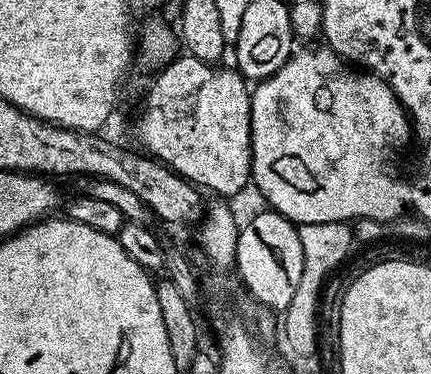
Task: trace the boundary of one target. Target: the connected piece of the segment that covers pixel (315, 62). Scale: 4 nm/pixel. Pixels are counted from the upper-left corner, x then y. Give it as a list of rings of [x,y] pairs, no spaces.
[[[309,45],[306,51],[294,50],[289,60],[271,77],[260,80],[252,88],[249,100],[251,101],[251,149],[253,150],[252,186],[261,186],[261,195],[269,199],[268,206],[276,209],[279,214],[291,220],[293,224],[302,223],[344,223],[353,219],[369,219],[373,223],[388,223],[391,219],[402,218],[407,207],[407,191],[397,180],[397,151],[404,149],[411,143],[411,120],[402,107],[397,94],[394,93],[378,75],[362,73],[346,64],[328,45],[313,48]]]

